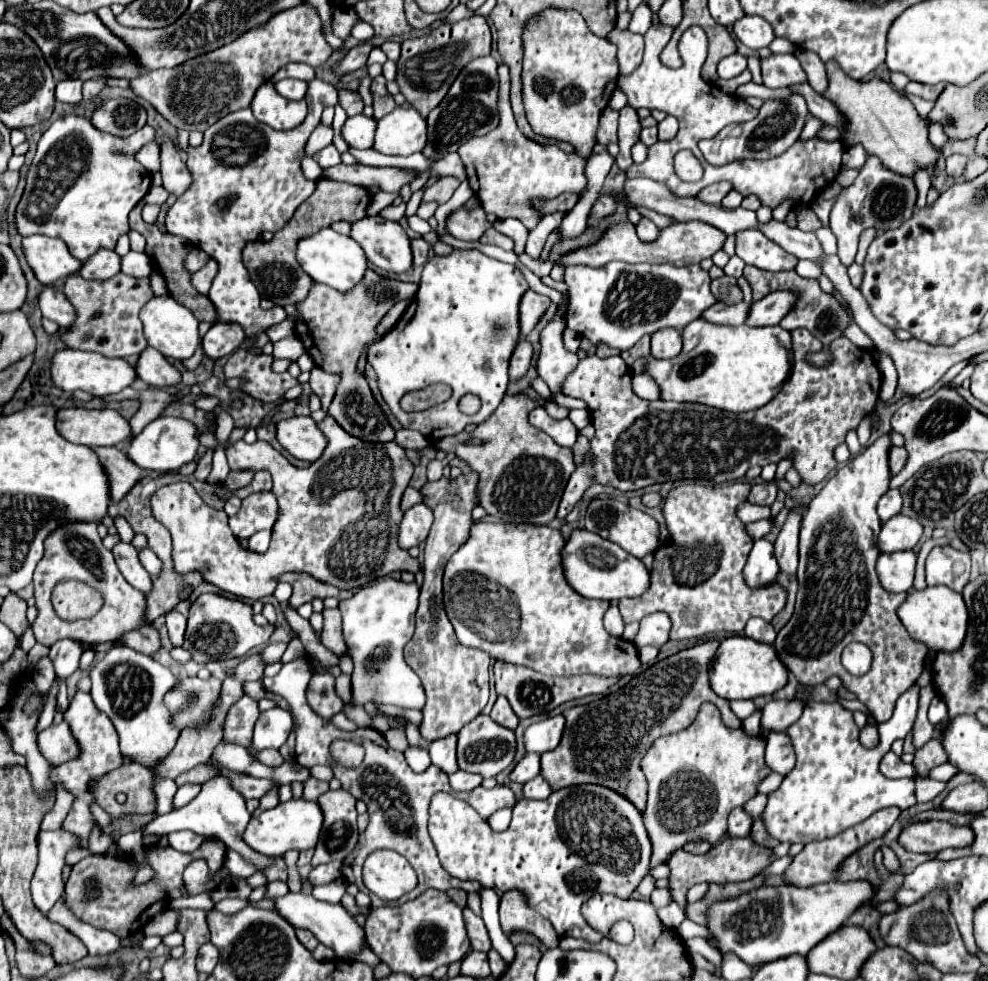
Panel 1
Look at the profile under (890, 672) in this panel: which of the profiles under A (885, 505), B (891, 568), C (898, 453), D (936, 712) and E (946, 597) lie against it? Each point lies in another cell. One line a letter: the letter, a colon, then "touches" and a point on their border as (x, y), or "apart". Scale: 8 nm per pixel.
A: touches (876, 506)
B: touches (881, 583)
C: touches (887, 462)
D: apart
E: touches (904, 626)

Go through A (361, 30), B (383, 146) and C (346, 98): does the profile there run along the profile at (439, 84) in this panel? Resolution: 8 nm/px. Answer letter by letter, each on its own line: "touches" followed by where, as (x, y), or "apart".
A: apart
B: touches (418, 111)
C: apart

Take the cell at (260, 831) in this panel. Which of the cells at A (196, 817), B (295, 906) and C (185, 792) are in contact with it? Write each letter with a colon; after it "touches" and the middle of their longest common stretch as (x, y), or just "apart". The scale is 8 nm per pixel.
A: touches (250, 846)
B: apart
C: apart

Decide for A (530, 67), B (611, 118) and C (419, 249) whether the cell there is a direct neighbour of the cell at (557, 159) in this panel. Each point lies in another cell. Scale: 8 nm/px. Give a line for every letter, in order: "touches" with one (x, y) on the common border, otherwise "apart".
A: touches (579, 155)
B: apart
C: apart

